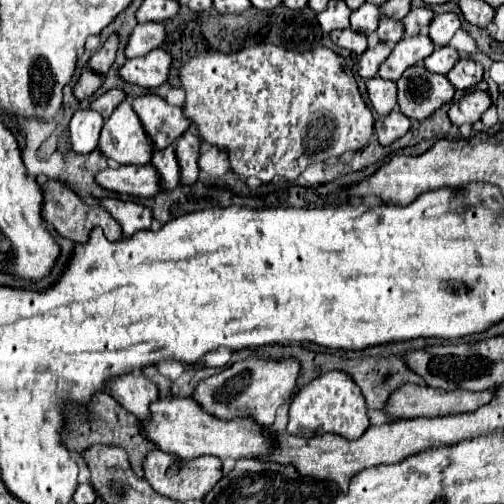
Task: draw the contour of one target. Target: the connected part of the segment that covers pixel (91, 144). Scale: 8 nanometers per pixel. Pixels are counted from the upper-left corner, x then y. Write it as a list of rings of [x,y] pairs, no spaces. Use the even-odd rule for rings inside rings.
[[[92,108],[76,110],[70,120],[72,150],[82,152],[82,154],[94,150],[100,140],[102,124],[104,124],[104,118],[96,110],[92,110]]]

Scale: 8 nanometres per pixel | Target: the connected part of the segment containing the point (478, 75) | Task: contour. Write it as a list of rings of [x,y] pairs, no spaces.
[[[458,60],[456,66],[446,74],[448,80],[452,82],[452,86],[458,88],[458,90],[468,90],[468,88],[472,88],[474,84],[478,84],[482,80],[482,64],[480,62],[474,62],[476,64],[476,72],[474,74],[466,74],[464,72],[464,66],[468,62],[472,62],[472,60]]]

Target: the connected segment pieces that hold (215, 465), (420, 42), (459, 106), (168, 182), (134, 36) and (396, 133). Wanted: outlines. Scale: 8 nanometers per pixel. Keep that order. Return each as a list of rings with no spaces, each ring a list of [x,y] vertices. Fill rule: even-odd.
[[[160,448],[148,452],[144,464],[144,480],[162,496],[168,496],[178,502],[186,502],[192,498],[204,498],[210,488],[222,478],[222,462],[216,456],[198,456],[194,460],[182,460],[174,454],[162,452]]]
[[[416,34],[416,36],[404,36],[400,42],[394,44],[394,50],[390,56],[382,62],[378,76],[388,78],[388,80],[398,80],[402,72],[426,56],[430,56],[434,50],[434,42],[426,34]]]
[[[474,90],[470,94],[466,94],[462,100],[454,102],[448,110],[448,116],[452,120],[452,124],[462,126],[462,124],[474,124],[480,120],[482,112],[492,104],[492,98],[488,92],[484,90]]]
[[[170,144],[164,150],[156,150],[152,160],[150,160],[160,178],[162,178],[162,190],[174,190],[176,186],[180,186],[180,164],[178,164],[178,156],[176,156],[176,146]]]
[[[162,22],[136,24],[136,28],[130,34],[130,42],[126,46],[126,56],[136,58],[148,54],[154,48],[160,48],[164,40],[166,40],[166,28]]]
[[[394,108],[390,114],[380,116],[374,128],[378,132],[380,144],[390,146],[396,138],[400,138],[408,132],[410,124],[412,124],[412,120],[408,116],[402,116],[402,112],[398,112],[398,108]]]

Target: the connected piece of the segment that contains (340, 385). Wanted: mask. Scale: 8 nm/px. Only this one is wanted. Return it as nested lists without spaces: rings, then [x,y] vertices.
[[[330,370],[330,372],[314,378],[292,398],[290,420],[288,420],[286,430],[290,434],[298,434],[298,436],[332,432],[332,434],[340,434],[344,438],[360,438],[368,426],[370,426],[370,422],[366,416],[366,400],[362,396],[360,388],[354,384],[354,380],[346,372]]]

